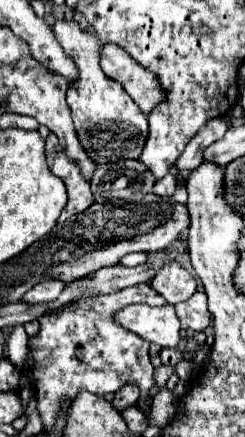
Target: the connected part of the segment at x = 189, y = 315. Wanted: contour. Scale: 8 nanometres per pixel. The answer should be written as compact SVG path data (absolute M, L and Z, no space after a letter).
M200 287L188 301L176 305L176 315L186 333L200 333L210 325L210 311L206 305L206 293Z

